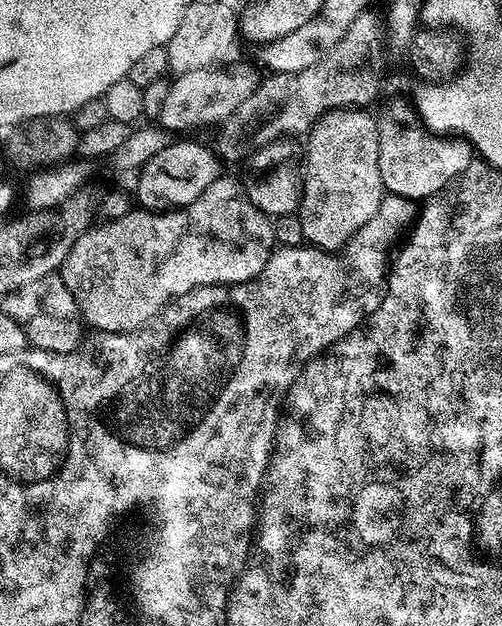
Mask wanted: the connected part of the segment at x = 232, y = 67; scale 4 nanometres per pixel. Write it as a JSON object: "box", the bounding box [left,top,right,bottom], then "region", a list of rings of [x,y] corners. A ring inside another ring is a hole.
{"box":[158,60,262,132],"region":[[[243,60],[223,67],[194,69],[179,74],[169,83],[158,119],[159,125],[167,130],[181,132],[204,124],[223,123],[253,95],[261,81],[262,74],[259,74],[257,68]]]}

